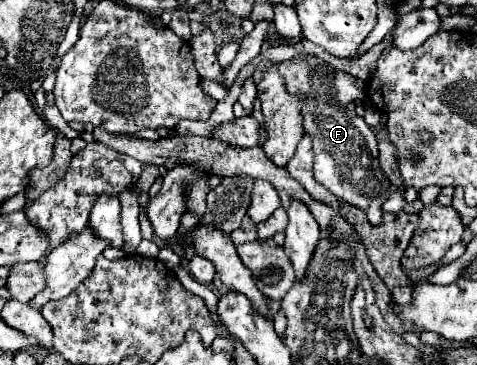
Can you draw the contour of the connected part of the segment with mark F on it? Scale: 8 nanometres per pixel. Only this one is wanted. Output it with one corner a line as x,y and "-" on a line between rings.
295,56
293,60
281,62
279,72
285,78
285,84
289,86
287,90
291,94
301,96
301,102
303,102
303,128
305,128
305,132
309,136
313,136
313,152
315,152
313,172
315,172
315,180
321,186
325,186
331,194
335,194
337,198
365,210
371,224
379,224
381,214
383,214
381,204
389,196
389,180
385,180
385,176
383,176
383,172
379,168
375,134
371,132
371,128
367,126
367,122
361,116
357,116
355,112
351,112
347,108
349,102
353,102
357,98
365,98
365,82
359,80
359,78
353,78
351,74
331,70
321,58
315,58
315,56

